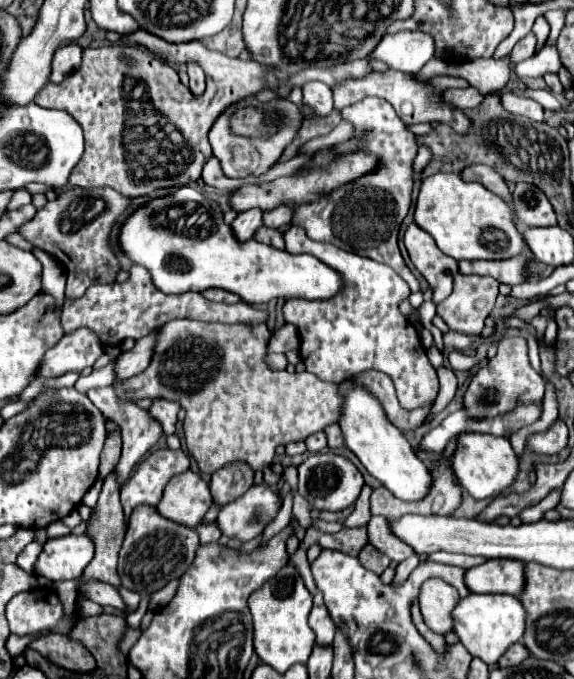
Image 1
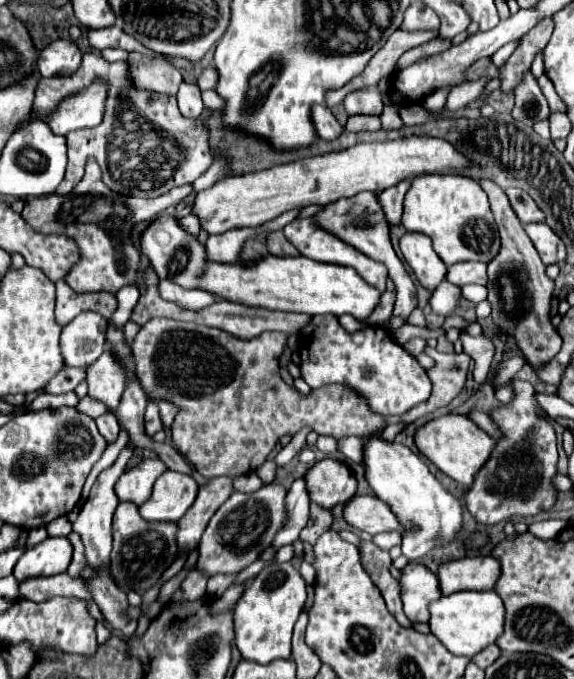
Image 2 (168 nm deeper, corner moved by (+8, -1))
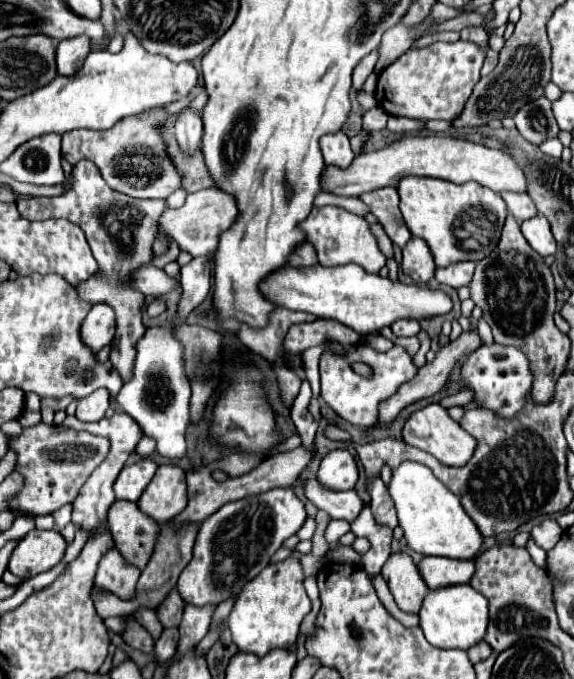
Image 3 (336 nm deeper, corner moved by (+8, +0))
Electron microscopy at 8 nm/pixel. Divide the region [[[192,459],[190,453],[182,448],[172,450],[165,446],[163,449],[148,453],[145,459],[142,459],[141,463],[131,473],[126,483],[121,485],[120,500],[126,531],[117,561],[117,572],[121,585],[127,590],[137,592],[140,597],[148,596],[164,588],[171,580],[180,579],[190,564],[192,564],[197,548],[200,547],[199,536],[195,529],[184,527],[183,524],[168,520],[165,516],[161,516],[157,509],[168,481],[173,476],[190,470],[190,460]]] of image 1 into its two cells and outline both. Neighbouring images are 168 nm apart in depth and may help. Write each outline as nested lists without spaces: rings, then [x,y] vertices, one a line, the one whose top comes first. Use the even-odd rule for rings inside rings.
[[[165,446],[163,449],[148,453],[145,459],[142,459],[141,463],[139,463],[133,473],[131,473],[126,483],[121,485],[120,500],[125,523],[130,521],[131,512],[134,508],[137,508],[137,506],[150,505],[157,507],[160,499],[162,499],[168,481],[170,481],[173,476],[190,470],[190,460],[192,459],[190,453],[182,448],[172,450]]]
[[[140,505],[131,512],[130,521],[126,523],[117,561],[117,572],[121,585],[145,597],[156,592],[171,580],[181,578],[192,564],[197,548],[200,547],[198,533],[193,528],[184,527],[161,516],[157,507]]]

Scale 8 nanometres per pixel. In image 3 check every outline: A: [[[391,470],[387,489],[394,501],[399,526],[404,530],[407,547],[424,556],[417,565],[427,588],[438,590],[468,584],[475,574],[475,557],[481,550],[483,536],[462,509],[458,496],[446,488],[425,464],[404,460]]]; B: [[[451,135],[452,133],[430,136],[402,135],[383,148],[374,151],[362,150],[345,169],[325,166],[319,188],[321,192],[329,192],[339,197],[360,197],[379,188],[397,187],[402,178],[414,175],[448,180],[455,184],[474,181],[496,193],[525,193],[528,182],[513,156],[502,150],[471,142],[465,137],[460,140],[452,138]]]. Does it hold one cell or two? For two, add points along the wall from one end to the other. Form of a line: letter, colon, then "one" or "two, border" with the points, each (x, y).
A: two, border (424, 557), (429, 555), (474, 559)
B: one

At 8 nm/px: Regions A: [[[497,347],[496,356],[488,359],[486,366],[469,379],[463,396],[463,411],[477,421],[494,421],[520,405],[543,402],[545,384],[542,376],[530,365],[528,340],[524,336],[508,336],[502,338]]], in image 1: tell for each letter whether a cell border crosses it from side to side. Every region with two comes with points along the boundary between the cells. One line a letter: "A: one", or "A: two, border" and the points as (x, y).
A: one

